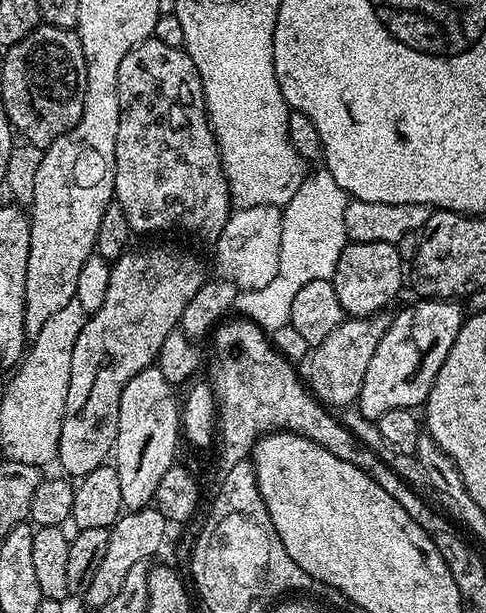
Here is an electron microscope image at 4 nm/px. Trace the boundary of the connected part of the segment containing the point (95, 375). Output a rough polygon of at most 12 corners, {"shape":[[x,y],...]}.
{"shape":[[130,248],[68,351],[56,461],[106,465],[131,376],[207,280],[181,250]]}

